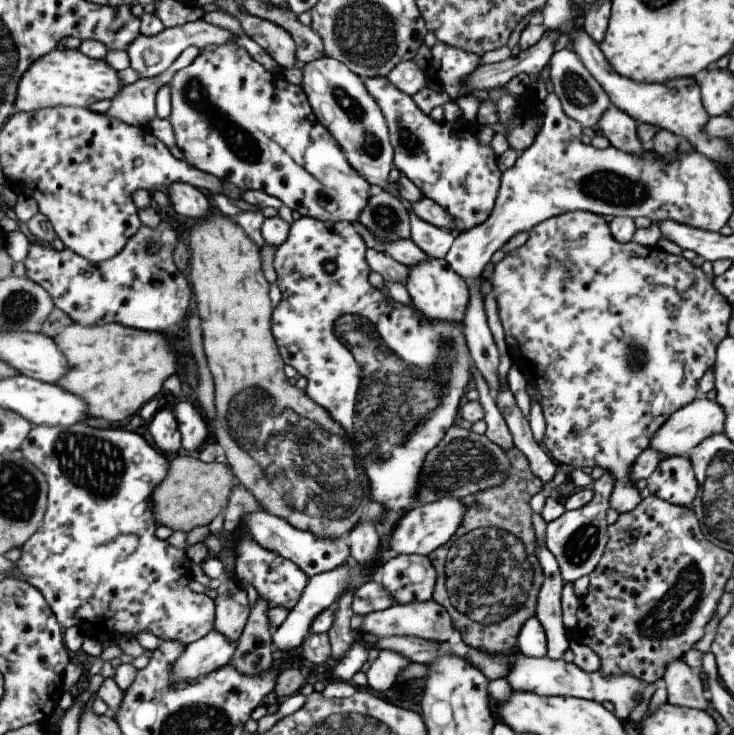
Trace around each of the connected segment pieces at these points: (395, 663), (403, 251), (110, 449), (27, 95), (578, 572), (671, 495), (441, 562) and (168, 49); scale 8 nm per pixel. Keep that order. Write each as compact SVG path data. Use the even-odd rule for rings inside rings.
M381 650L378 658L370 664L370 668L366 672L368 678L366 688L373 693L389 690L399 683L398 674L410 664L410 660L398 652Z
M359 221L353 223L354 229L364 238L364 242L368 244L368 249L376 249L379 252L386 253L390 258L394 258L396 262L403 266L410 267L428 260L430 256L427 256L414 244L411 239L406 240L394 240L394 242L384 242L380 244L372 232L368 234L368 230L360 224Z
M77 423L68 427L58 425L35 426L30 434L26 436L26 440L19 450L26 456L28 462L32 462L38 470L44 472L50 488L47 495L47 510L41 526L21 547L22 556L16 562L16 576L42 592L62 630L77 626L83 631L84 636L97 638L100 638L102 634L110 635L111 633L121 634L122 637L135 638L140 632L150 632L156 638L160 638L160 641L176 640L180 644L188 645L201 640L210 630L214 629L215 602L206 594L192 592L190 586L188 586L191 581L191 565L193 562L186 555L186 550L172 547L167 540L156 538L155 532L158 526L156 518L154 518L150 496L153 494L154 486L158 486L166 478L171 457L156 450L154 446L150 446L143 436L136 434L136 432L116 430L116 428L98 430L98 428L90 428L85 423Z
M52 50L50 54L34 62L24 74L18 84L18 92L14 102L15 112L31 112L42 108L66 106L89 107L95 102L108 99L114 100L114 96L122 90L122 78L118 70L114 70L105 60L94 60L80 52L80 50Z
M604 470L604 474L593 482L594 498L583 508L565 511L560 518L548 523L546 543L548 551L556 558L562 579L574 583L582 576L590 575L602 559L608 543L607 510L613 493L614 476Z
M688 457L664 458L646 481L651 495L674 505L692 507L700 493Z
M514 446L504 450L510 467L504 471L504 482L492 488L486 488L475 495L471 506L465 506L466 512L460 520L454 536L427 558L436 570L436 585L433 600L438 602L452 620L454 630L462 635L468 648L482 650L488 656L509 656L516 652L518 634L525 623L536 614L538 592L544 582L544 572L534 554L538 542L535 536L530 507L530 498L542 492L544 482L532 474L528 458Z
M199 19L180 27L165 28L157 36L148 37L140 34L136 40L130 42L126 53L130 57L130 67L140 71L140 76L143 78L156 77L165 72L187 47L196 46L196 48L202 49L206 46L226 45L233 41L235 36L235 32L229 27L224 30L224 28L213 26L204 22L203 19Z

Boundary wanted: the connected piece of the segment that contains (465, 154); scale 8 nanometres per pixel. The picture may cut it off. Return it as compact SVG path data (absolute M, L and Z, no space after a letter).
M372 76L363 82L369 96L374 98L386 120L389 140L394 150L393 162L401 175L406 176L422 192L423 197L430 198L442 206L454 218L454 228L459 232L484 223L494 209L503 172L498 170L497 155L491 146L481 144L478 140L477 129L468 130L459 120L454 123L435 122L416 106L412 96L398 90L387 77Z

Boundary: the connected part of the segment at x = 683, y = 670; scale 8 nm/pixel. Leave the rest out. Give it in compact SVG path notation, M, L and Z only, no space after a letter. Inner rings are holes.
M682 659L674 660L670 666L666 666L661 684L668 689L669 704L709 711L711 702L704 692L701 675L694 674Z

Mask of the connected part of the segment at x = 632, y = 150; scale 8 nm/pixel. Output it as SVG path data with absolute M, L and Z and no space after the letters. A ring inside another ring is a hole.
M614 104L606 108L598 122L600 135L610 141L610 145L628 152L628 154L644 154L646 150L643 147L642 140L638 136L638 126L636 120L631 118L626 112L618 110Z

